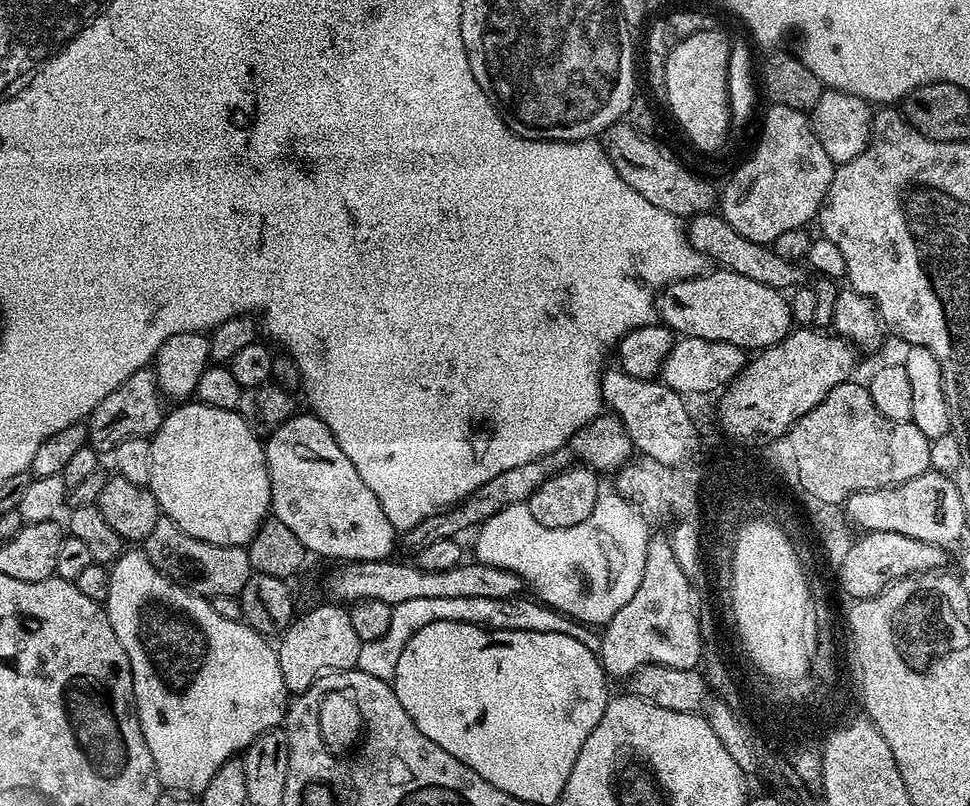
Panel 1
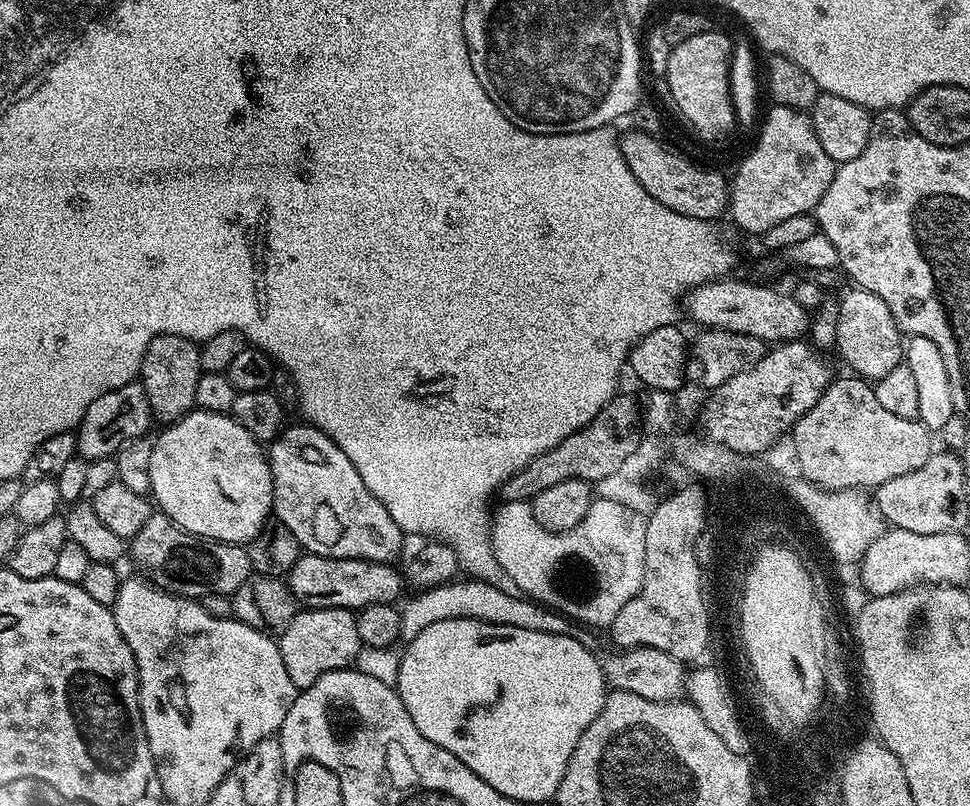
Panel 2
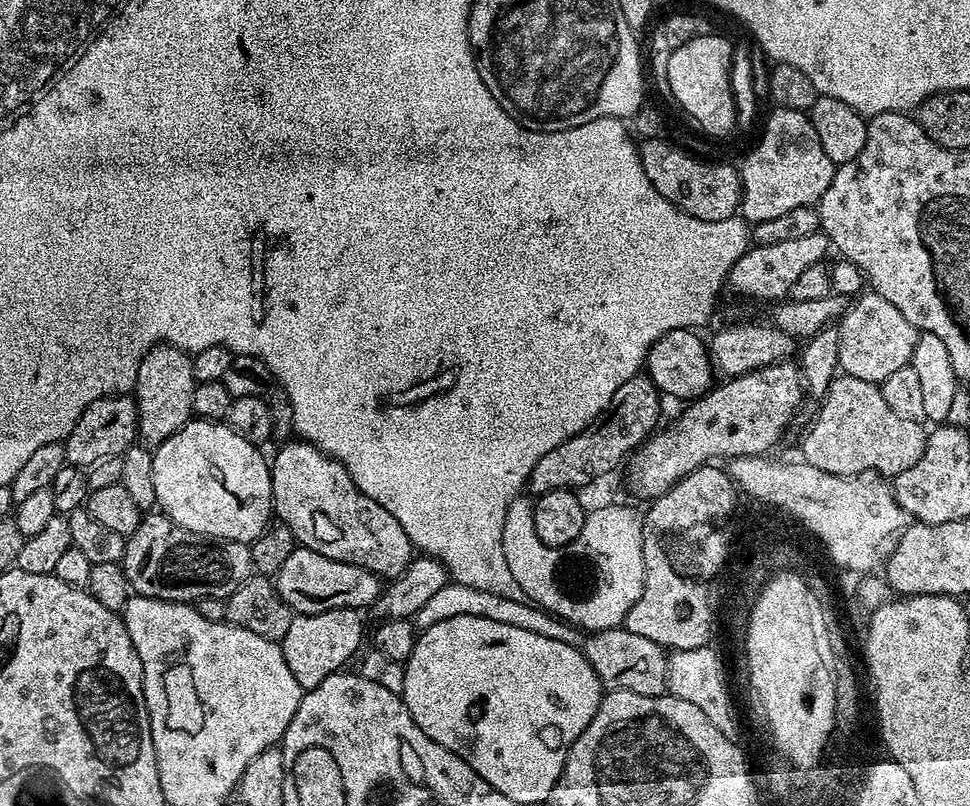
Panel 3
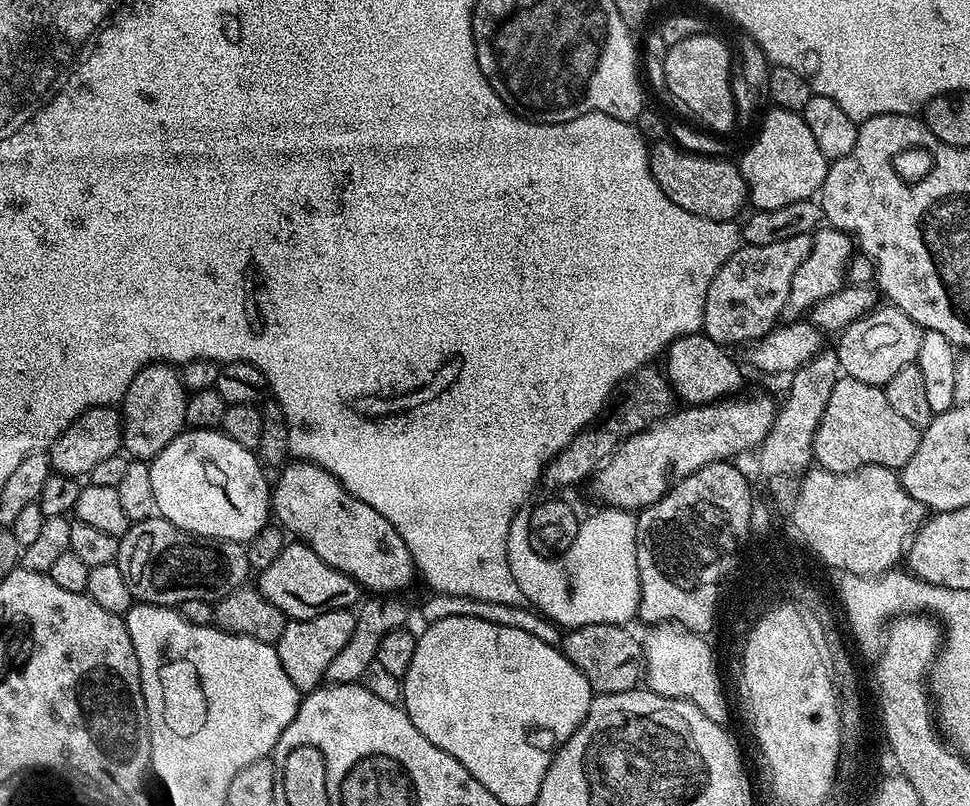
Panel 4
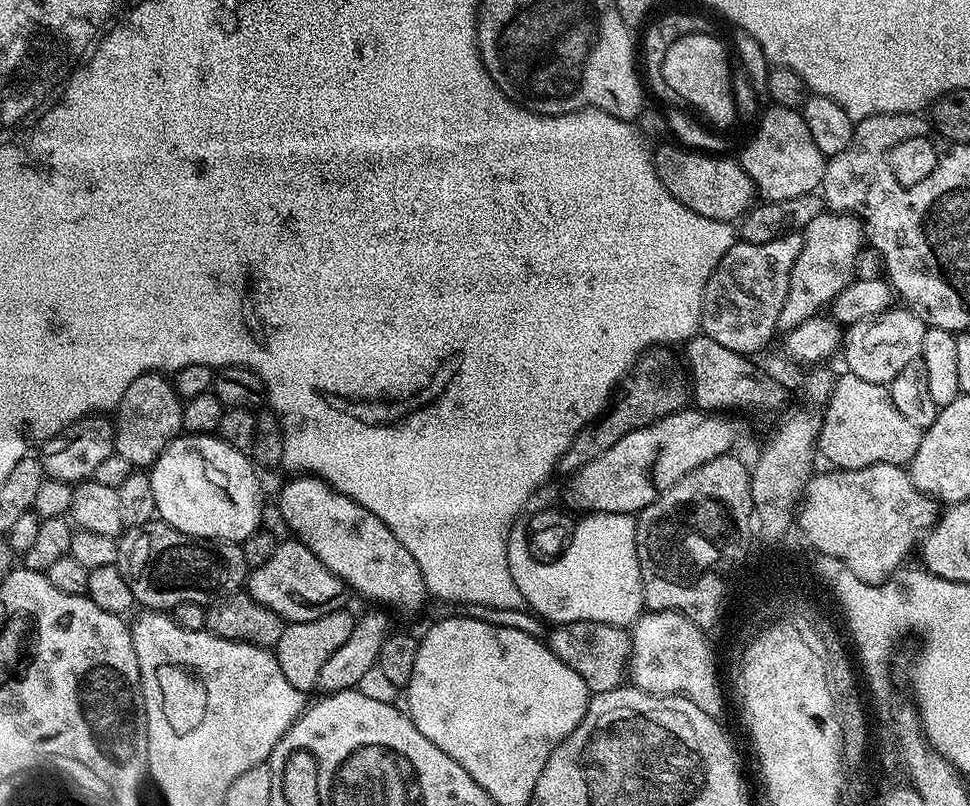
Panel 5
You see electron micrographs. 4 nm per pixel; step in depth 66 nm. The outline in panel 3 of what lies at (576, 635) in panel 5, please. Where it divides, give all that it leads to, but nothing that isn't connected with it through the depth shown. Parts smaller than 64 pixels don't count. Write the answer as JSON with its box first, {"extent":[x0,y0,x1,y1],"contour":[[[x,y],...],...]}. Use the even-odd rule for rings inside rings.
{"extent":[582,627,668,696],"contour":[[[626,627],[593,632],[583,641],[582,651],[601,685],[608,690],[633,692],[643,696],[663,696],[668,682],[668,656],[660,645],[634,634]]]}

